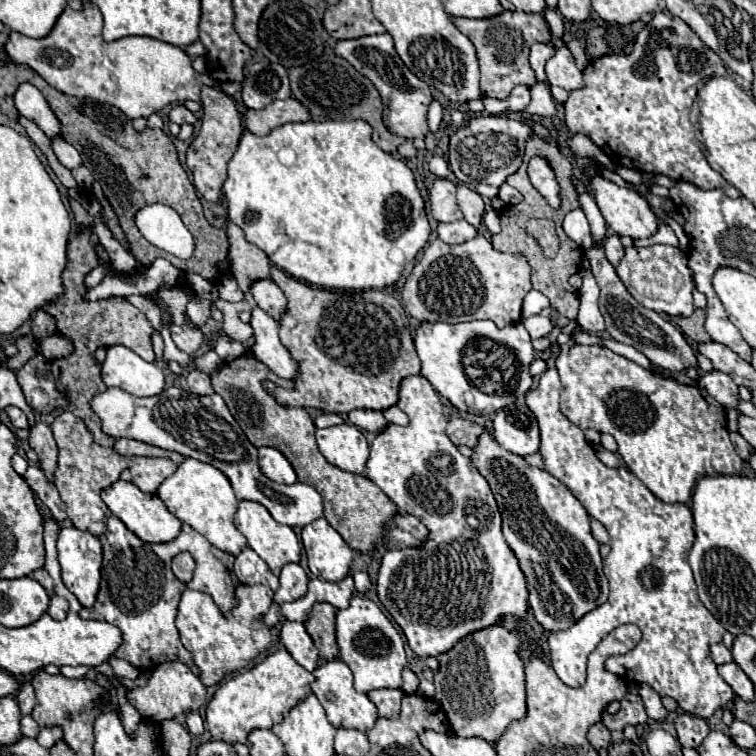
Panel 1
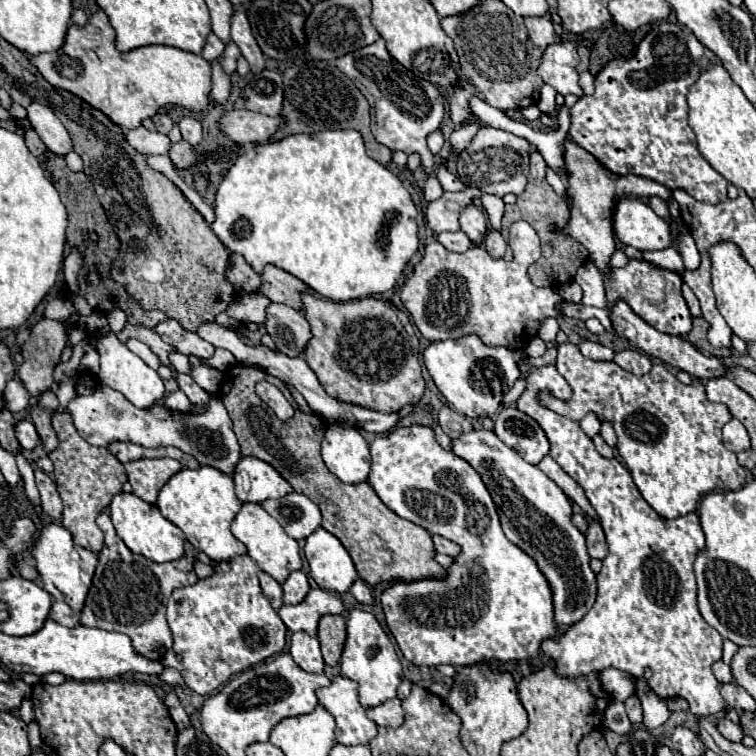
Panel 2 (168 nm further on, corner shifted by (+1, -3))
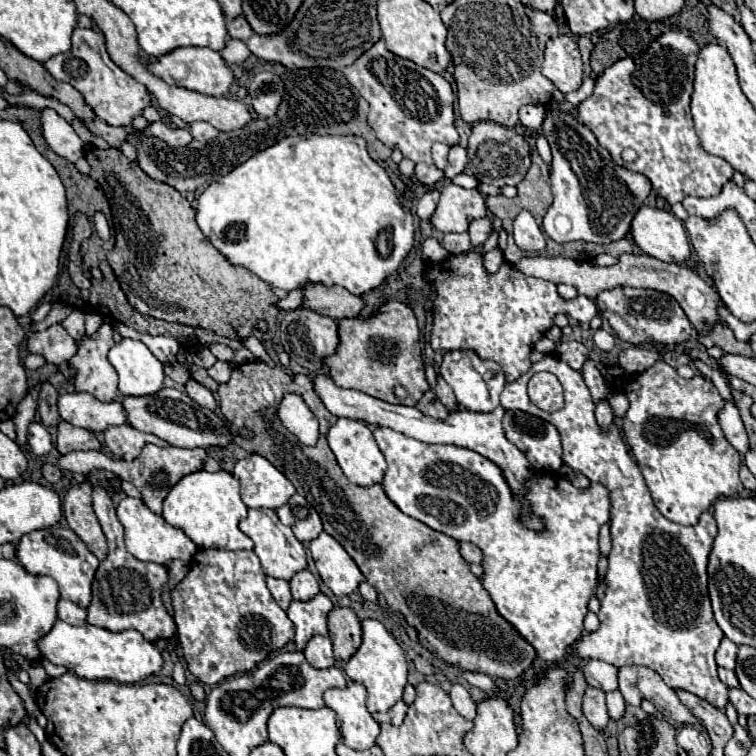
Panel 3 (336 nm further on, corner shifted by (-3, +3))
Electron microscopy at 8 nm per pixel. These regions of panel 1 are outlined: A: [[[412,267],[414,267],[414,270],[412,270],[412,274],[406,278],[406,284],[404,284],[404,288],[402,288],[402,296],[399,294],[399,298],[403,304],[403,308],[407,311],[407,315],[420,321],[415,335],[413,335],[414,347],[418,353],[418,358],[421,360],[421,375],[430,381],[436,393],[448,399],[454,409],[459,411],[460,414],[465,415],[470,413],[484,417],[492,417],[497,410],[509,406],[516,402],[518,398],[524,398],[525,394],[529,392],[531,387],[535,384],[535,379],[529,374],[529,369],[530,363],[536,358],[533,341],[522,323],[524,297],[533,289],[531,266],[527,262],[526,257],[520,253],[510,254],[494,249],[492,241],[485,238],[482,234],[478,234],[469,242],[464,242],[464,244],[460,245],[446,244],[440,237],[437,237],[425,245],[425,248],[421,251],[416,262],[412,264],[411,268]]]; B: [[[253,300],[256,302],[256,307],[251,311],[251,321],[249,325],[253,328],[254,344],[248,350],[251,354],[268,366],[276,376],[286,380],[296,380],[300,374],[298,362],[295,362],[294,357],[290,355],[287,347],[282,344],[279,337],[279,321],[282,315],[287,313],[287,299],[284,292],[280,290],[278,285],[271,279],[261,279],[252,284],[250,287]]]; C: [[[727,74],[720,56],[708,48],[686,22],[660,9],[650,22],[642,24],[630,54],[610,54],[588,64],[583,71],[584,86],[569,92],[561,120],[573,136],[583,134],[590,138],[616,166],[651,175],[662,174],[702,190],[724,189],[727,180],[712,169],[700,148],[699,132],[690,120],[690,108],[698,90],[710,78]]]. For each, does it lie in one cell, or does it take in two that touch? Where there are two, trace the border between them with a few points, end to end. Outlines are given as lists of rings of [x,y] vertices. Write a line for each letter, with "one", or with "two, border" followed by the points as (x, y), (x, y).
A: two, border (521, 322), (500, 328), (489, 319), (474, 319), (452, 324), (444, 321), (420, 323)
B: two, border (256, 306), (259, 306), (278, 321)
C: one

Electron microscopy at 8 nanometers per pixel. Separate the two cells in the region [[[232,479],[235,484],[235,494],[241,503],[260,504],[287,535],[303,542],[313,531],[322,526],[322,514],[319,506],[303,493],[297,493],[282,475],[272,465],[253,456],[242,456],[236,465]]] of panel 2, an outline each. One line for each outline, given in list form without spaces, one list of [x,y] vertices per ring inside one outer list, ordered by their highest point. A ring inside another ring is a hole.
[[[242,456],[232,479],[235,494],[244,504],[260,504],[264,499],[277,499],[294,491],[272,465],[253,456]]]
[[[295,490],[277,499],[264,499],[260,505],[279,522],[287,535],[299,543],[322,526],[319,506],[305,494]]]

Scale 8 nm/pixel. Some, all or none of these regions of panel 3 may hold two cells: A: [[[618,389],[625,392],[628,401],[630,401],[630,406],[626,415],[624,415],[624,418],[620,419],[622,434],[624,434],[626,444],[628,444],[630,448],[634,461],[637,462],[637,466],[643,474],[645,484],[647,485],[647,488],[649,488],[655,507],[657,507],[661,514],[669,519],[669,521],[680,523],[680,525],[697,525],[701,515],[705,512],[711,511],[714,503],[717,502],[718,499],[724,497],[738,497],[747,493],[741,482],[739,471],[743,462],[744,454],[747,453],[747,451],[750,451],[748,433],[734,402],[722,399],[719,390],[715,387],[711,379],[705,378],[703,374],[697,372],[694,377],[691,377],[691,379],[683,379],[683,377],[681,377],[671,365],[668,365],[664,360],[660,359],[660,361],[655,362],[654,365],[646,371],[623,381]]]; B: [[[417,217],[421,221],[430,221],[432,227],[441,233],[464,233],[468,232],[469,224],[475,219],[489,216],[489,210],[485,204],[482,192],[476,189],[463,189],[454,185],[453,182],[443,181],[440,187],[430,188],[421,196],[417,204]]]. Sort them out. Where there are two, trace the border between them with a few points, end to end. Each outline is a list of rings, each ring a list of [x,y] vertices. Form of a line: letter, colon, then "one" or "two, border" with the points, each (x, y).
A: two, border (724, 400), (716, 412), (717, 422), (726, 440), (742, 457)
B: two, border (439, 187), (439, 198), (430, 220)

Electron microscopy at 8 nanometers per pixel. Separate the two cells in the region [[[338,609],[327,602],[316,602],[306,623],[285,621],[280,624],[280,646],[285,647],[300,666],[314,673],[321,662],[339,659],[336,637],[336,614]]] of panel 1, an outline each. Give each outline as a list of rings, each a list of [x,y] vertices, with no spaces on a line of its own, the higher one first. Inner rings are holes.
[[[316,602],[305,623],[308,635],[319,650],[322,662],[339,659],[336,637],[336,614],[338,609],[327,602]]]
[[[282,620],[280,627],[280,646],[285,647],[300,666],[314,673],[322,660],[318,648],[308,635],[305,623]]]

